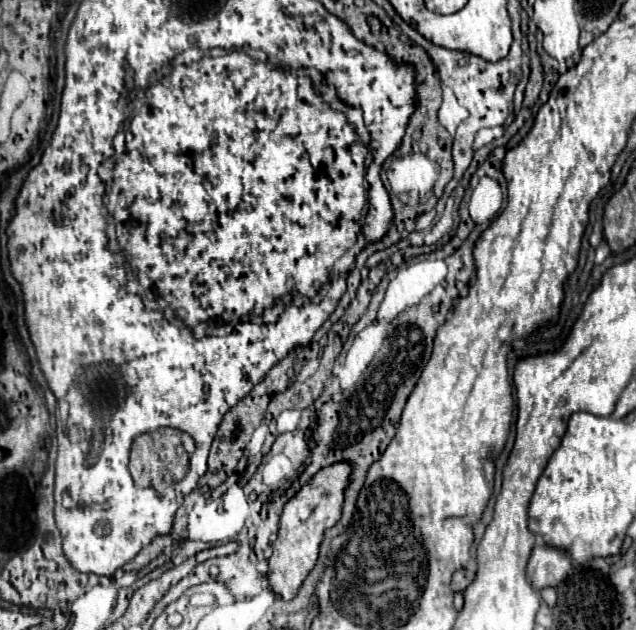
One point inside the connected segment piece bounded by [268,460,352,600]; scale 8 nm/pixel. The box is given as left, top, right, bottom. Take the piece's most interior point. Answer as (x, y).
(309, 513)

